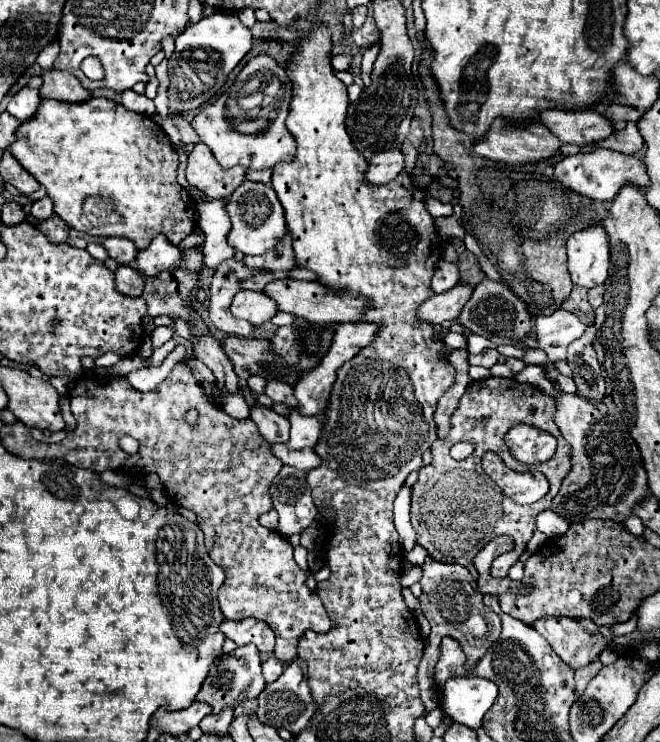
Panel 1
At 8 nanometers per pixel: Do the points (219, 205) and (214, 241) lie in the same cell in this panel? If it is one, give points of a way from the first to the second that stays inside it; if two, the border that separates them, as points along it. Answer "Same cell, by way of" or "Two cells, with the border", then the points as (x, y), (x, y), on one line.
Same cell, by way of (221, 223)

